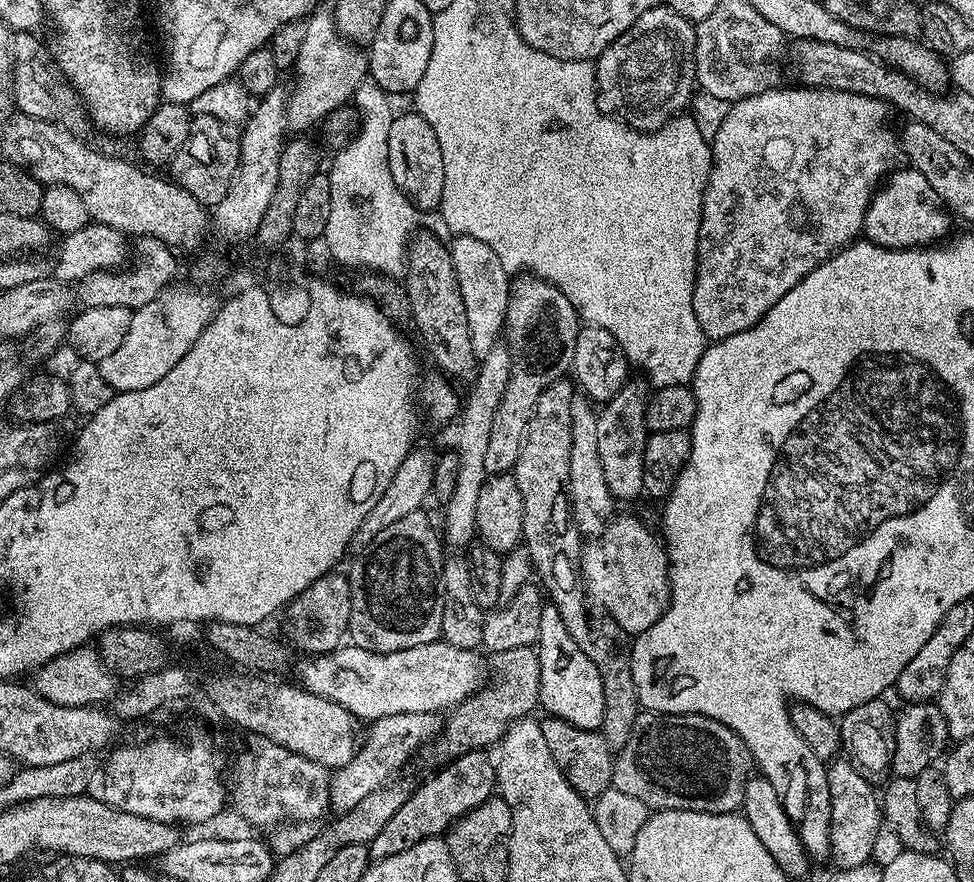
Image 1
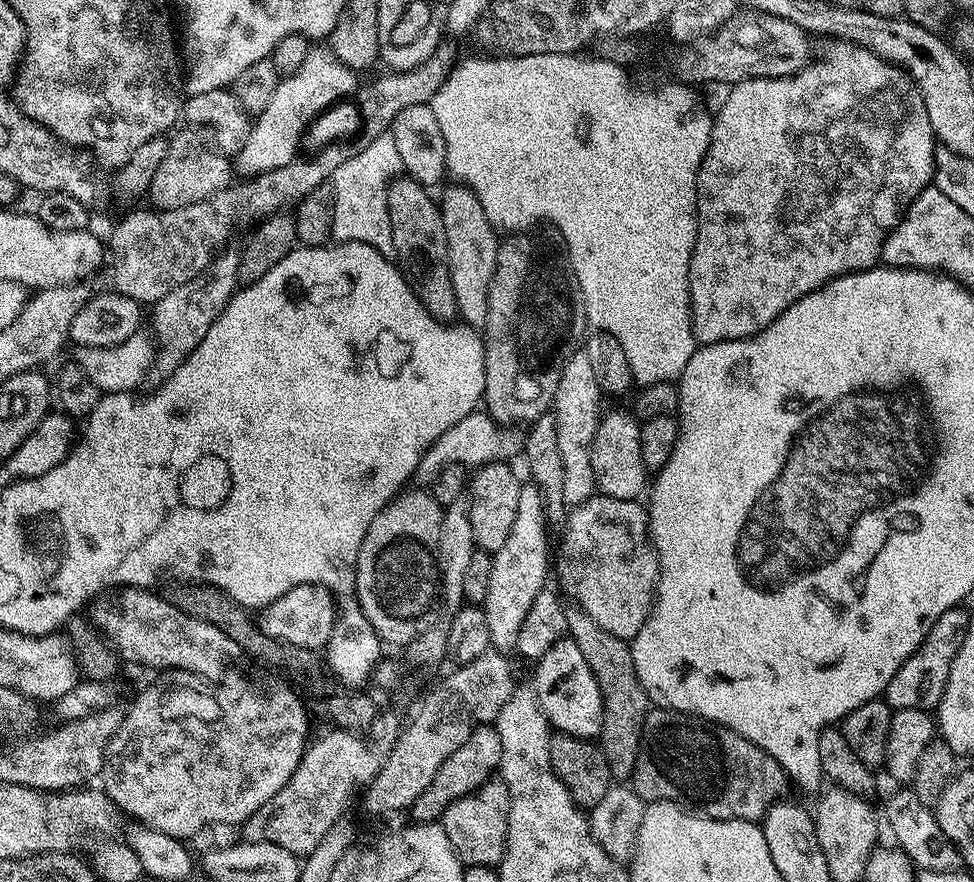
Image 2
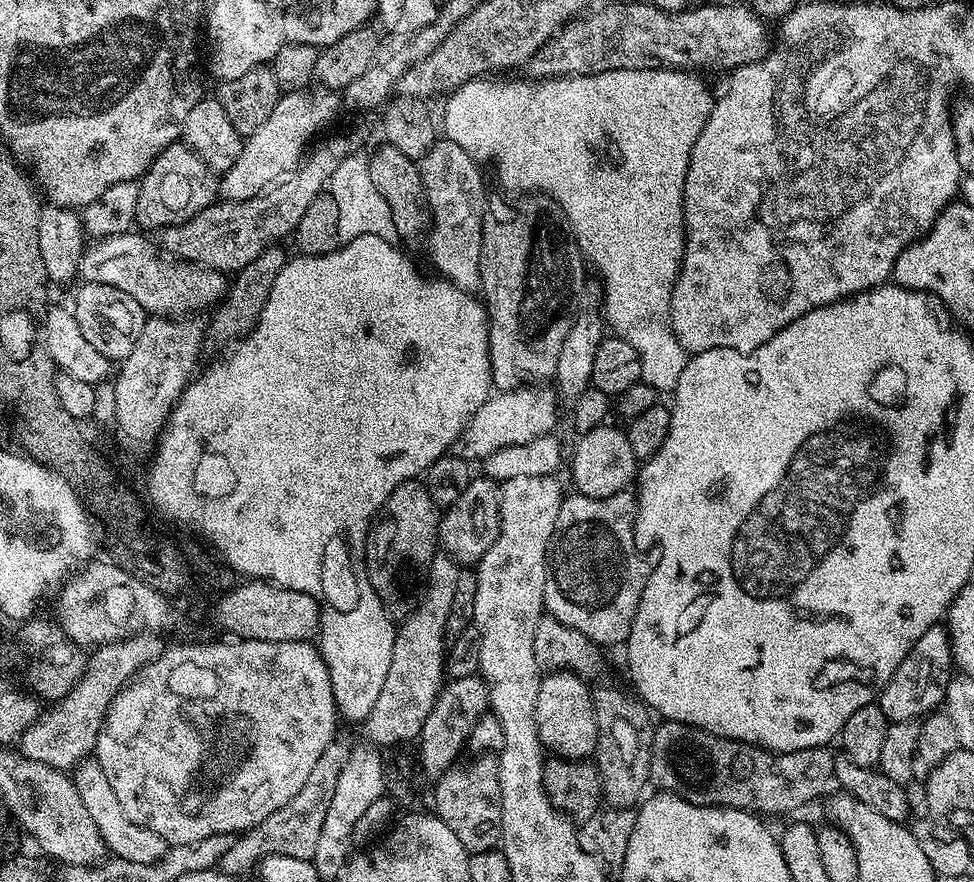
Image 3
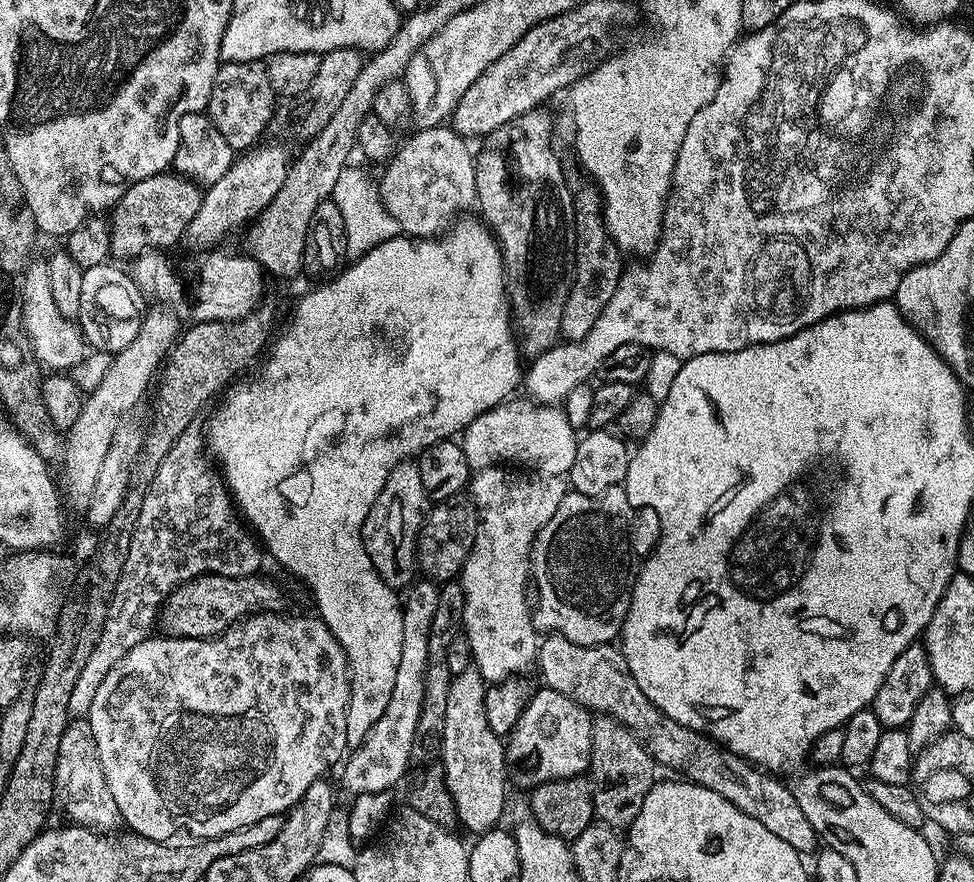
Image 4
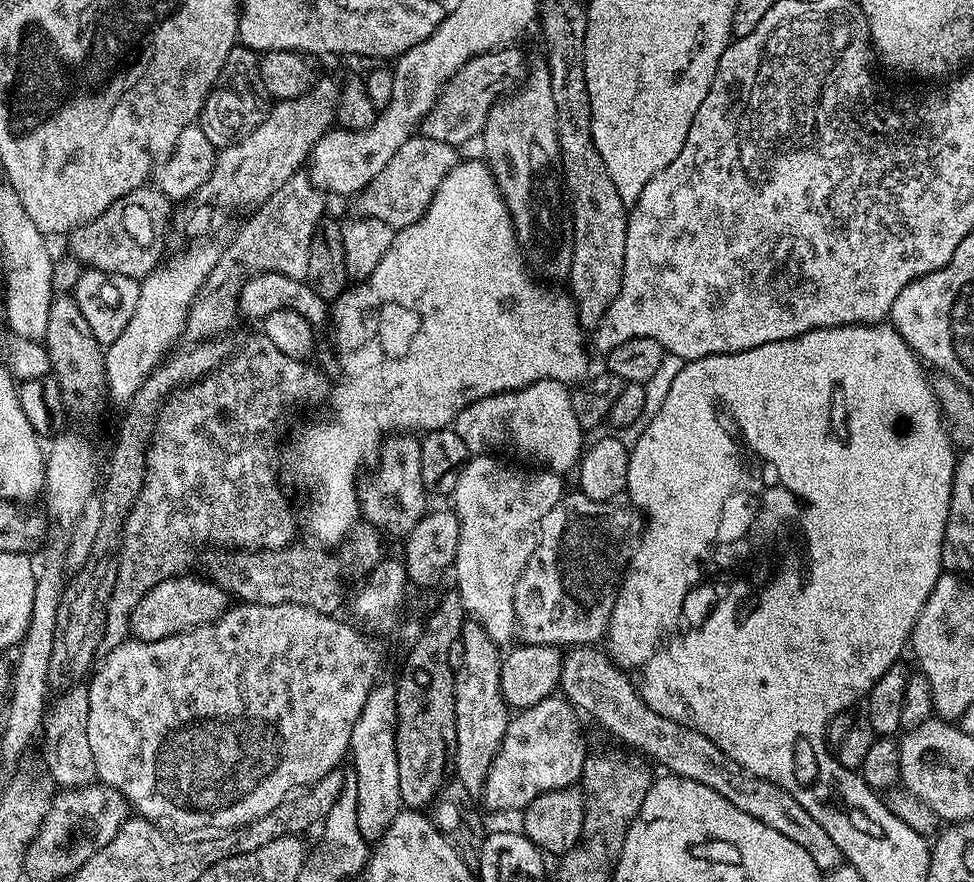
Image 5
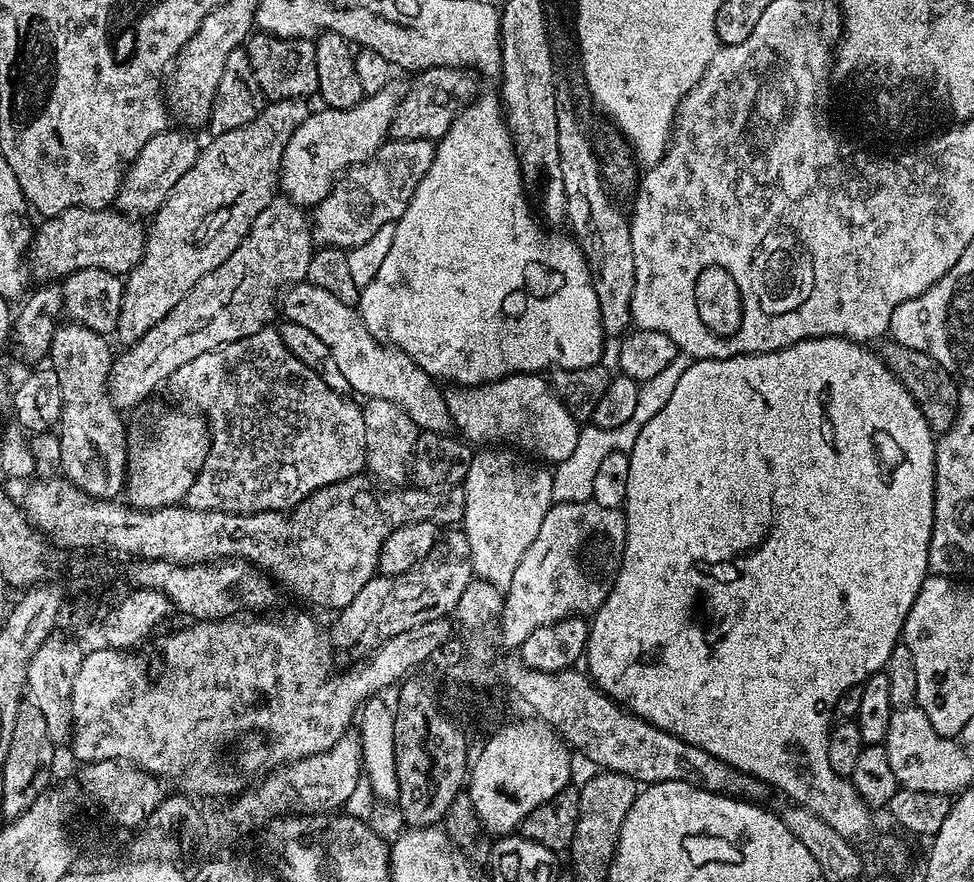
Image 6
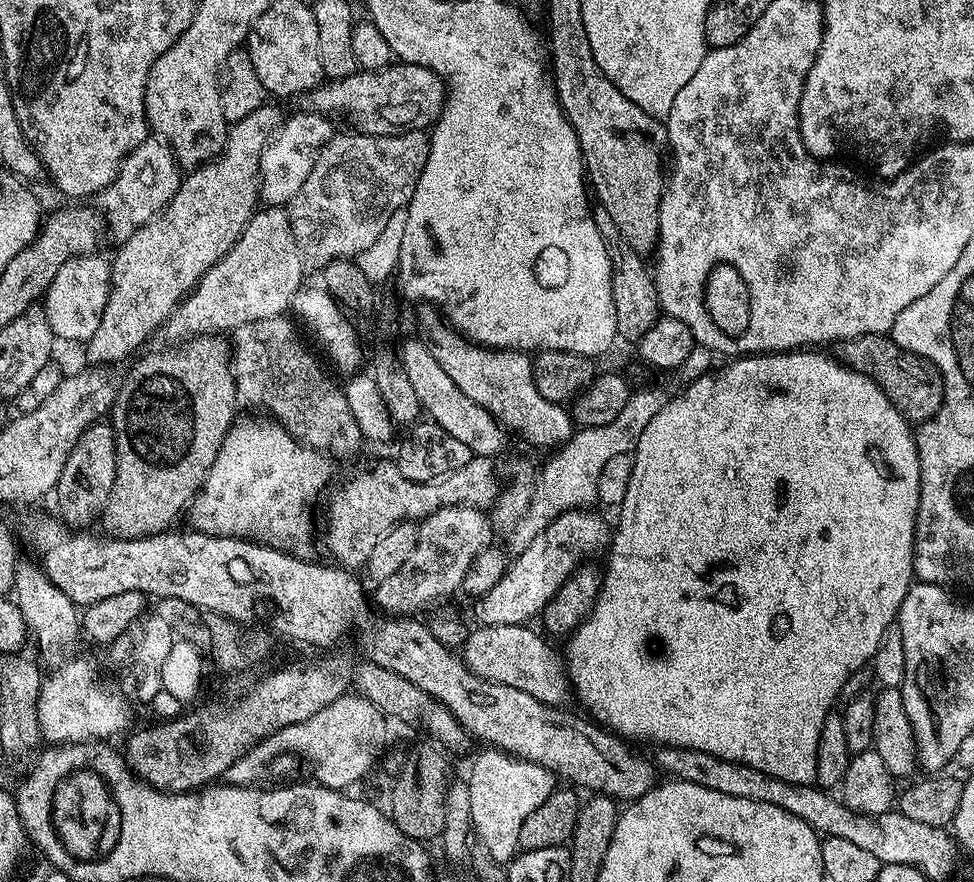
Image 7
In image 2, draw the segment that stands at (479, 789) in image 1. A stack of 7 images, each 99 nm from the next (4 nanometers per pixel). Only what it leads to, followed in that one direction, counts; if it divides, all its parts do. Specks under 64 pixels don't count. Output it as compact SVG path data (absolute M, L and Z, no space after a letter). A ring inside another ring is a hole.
M495 727L475 728L470 738L466 738L466 742L462 742L462 746L458 746L458 750L454 750L454 754L450 754L450 758L446 758L442 766L438 766L438 774L434 774L434 782L430 782L430 786L426 786L422 794L418 794L410 809L411 819L418 824L439 821L444 811L455 800L478 790L485 782L493 779L497 775L501 762L502 738L498 738Z

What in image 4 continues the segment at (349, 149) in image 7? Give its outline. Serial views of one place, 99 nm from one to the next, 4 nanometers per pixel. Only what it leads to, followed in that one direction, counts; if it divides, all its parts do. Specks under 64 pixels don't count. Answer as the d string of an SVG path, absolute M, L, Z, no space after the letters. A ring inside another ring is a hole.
M450 126L421 128L413 131L408 141L401 143L395 156L383 169L384 177L379 177L380 197L390 210L390 214L400 224L403 235L413 238L436 238L441 235L468 207L477 203L476 161L473 149L468 149L469 141L457 134Z

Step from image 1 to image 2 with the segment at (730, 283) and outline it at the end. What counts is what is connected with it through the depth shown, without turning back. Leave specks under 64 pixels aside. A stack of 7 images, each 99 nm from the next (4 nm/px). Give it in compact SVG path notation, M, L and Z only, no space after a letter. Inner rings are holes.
M837 38L829 39L827 43L828 57L825 60L818 61L819 59L817 59L815 62L808 63L795 76L783 76L782 78L762 78L759 76L753 80L744 80L741 84L731 85L732 88L726 101L726 106L722 107L720 112L715 113L712 126L712 141L704 155L700 172L696 176L696 241L694 242L694 250L690 258L690 274L688 275L688 303L692 305L692 332L701 345L717 344L723 340L745 340L748 336L757 336L763 328L770 326L770 322L774 322L774 318L778 318L791 304L798 302L798 298L802 298L811 292L816 292L819 288L823 288L825 284L828 284L831 280L836 280L840 276L845 276L851 272L865 272L867 268L877 267L884 240L888 237L893 226L896 225L896 221L900 219L902 210L912 203L912 199L923 188L929 187L933 183L936 175L938 141L932 134L930 118L926 114L926 106L922 102L920 91L916 89L915 82L908 77L908 73L903 68L898 67L897 64L888 63L887 60L883 60L881 56L874 54L868 48Z

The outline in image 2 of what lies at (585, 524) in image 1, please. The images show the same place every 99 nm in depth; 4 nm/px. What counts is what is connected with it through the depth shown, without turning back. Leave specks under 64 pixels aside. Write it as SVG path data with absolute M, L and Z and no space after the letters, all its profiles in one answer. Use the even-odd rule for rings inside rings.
M578 350L566 362L566 366L562 370L562 378L558 378L558 390L554 394L550 409L558 430L558 454L562 454L562 498L565 505L568 506L584 504L591 496L597 495L594 466L592 465L592 443L602 415L600 400L602 401L602 393L598 381L594 378L594 370L590 367L588 353L584 350Z

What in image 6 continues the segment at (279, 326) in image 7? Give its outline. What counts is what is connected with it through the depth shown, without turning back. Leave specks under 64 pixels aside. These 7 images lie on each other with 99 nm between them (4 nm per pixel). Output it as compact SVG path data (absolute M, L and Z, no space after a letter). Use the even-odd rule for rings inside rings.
M269 326L258 330L258 334L250 334L238 342L230 342L226 346L210 350L206 354L194 358L194 362L186 362L186 366L178 366L178 370L174 370L174 374L168 380L167 387L173 388L182 399L189 400L196 407L193 409L202 413L208 426L208 434L212 438L206 462L202 466L198 478L194 478L194 484L190 486L186 497L187 507L194 510L237 512L243 516L249 516L251 512L287 513L297 504L301 504L311 492L316 492L322 486L342 482L346 478L361 475L365 471L368 455L366 454L366 422L361 405L355 399L347 400L349 398L347 395L330 390L330 386L326 386L326 382L320 377L317 369L300 361L287 349L275 327Z

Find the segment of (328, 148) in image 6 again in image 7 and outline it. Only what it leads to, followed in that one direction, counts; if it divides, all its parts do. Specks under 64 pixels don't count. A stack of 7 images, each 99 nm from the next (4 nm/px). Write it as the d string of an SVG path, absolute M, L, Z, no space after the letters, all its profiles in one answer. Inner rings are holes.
M311 110L296 112L285 119L260 159L260 200L265 205L287 206L294 194L302 190L302 184L310 178L316 155L334 135L332 124L329 117Z

